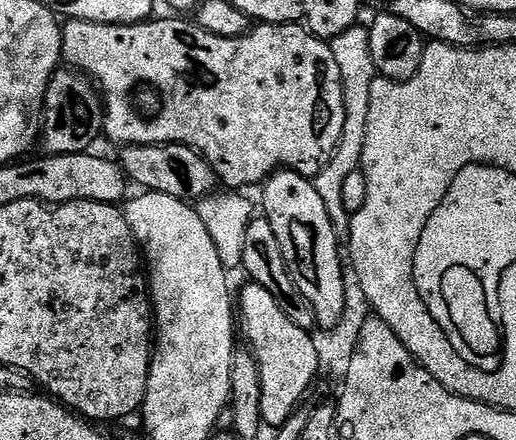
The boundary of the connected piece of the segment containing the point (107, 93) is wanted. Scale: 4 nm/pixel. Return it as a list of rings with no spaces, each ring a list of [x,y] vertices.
[[[155,18],[141,24],[94,24],[84,20],[69,20],[62,25],[62,63],[68,69],[90,78],[97,85],[105,109],[103,131],[106,139],[111,139],[113,143],[119,144],[118,146],[184,144],[194,148],[209,162],[209,166],[215,172],[216,181],[227,190],[247,190],[243,188],[251,188],[254,184],[262,185],[282,169],[314,178],[318,176],[322,168],[327,167],[327,163],[333,158],[335,147],[341,142],[341,134],[345,130],[345,98],[343,97],[341,70],[337,70],[337,58],[333,58],[333,50],[328,41],[320,40],[319,37],[296,24],[259,24],[247,36],[229,40],[217,38],[194,23],[186,24],[183,21],[186,19],[183,18],[159,19]]]

